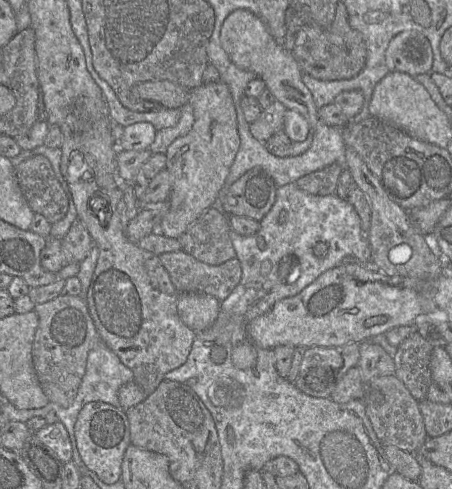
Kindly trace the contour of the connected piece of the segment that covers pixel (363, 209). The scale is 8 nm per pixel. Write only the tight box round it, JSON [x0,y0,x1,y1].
[336,168,371,233]

